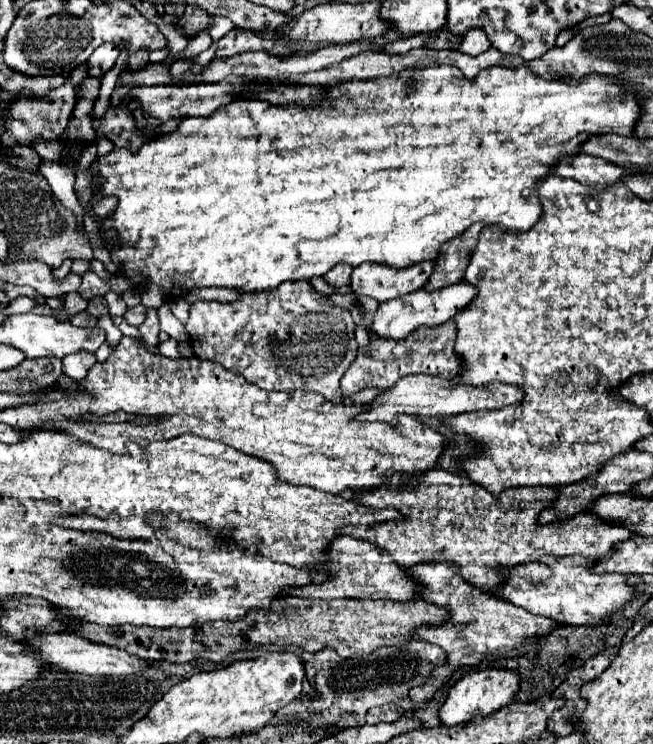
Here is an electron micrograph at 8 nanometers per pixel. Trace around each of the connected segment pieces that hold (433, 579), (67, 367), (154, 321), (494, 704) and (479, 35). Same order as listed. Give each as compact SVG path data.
M417 564L417 566L405 568L405 570L419 584L421 600L443 606L449 612L449 620L445 620L443 626L419 626L419 630L415 630L417 638L441 646L449 656L449 666L435 670L435 678L431 682L411 690L411 700L415 706L423 706L427 700L431 700L435 690L443 682L447 682L447 674L451 674L451 670L455 670L455 666L475 666L489 656L495 656L495 658L521 656L527 652L525 644L523 644L527 638L543 636L543 634L551 632L551 628L555 626L555 622L551 618L533 616L531 612L527 612L519 606L513 606L501 598L487 596L487 592L483 592L483 590L467 584L463 578L459 578L459 574L455 570L451 570L447 564Z
M77 352L73 356L67 356L63 358L63 370L67 376L71 378L85 378L87 370L97 362L95 354L89 354L89 352Z
M147 310L146 319L138 327L138 330L147 346L153 347L158 344L160 327L157 310L155 310L155 314L149 314L149 310Z
M489 668L485 672L471 672L471 674L463 674L453 688L449 690L449 696L445 700L445 704L439 710L439 718L443 724L451 726L451 724L461 724L467 722L475 716L487 716L493 714L495 710L507 706L513 702L515 694L519 692L519 684L521 684L521 676L517 670L505 670L505 668Z
M473 28L467 34L463 34L461 42L457 46L459 52L469 54L469 56L479 56L479 54L487 52L489 48L491 48L491 42L489 42L489 38L487 38L487 34L485 34L483 28L479 28L479 30Z

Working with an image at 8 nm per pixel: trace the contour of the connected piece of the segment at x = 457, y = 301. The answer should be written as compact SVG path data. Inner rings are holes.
M459 282L455 286L447 286L439 292L427 294L425 290L417 290L403 298L381 302L373 316L371 332L379 338L403 340L411 330L417 330L419 326L439 326L439 324L451 320L459 310L463 310L463 306L467 306L467 302L471 302L471 298L475 298L475 288L465 282Z

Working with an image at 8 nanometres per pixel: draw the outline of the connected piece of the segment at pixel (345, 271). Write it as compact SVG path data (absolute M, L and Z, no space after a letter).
M337 264L333 270L329 270L329 272L325 274L325 280L327 280L329 286L341 288L341 286L347 286L347 284L349 284L349 280L351 280L351 272L353 272L351 266Z

